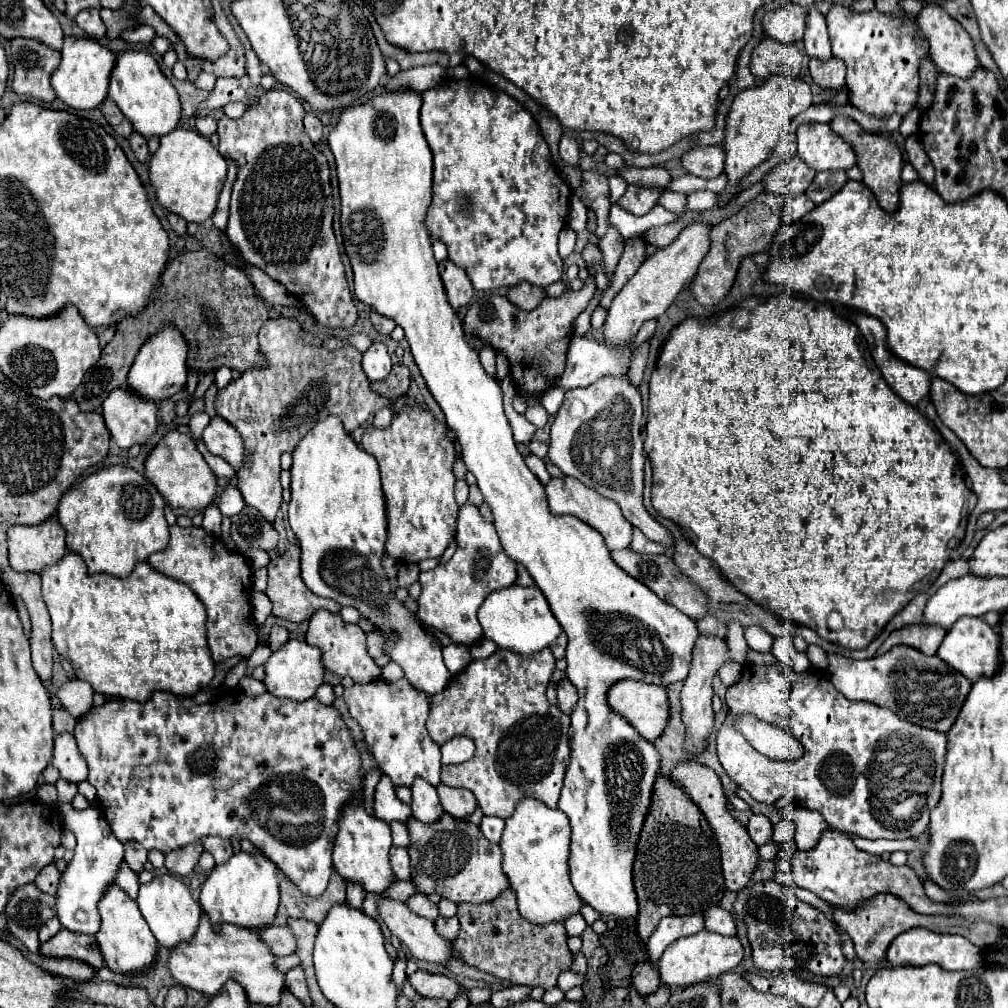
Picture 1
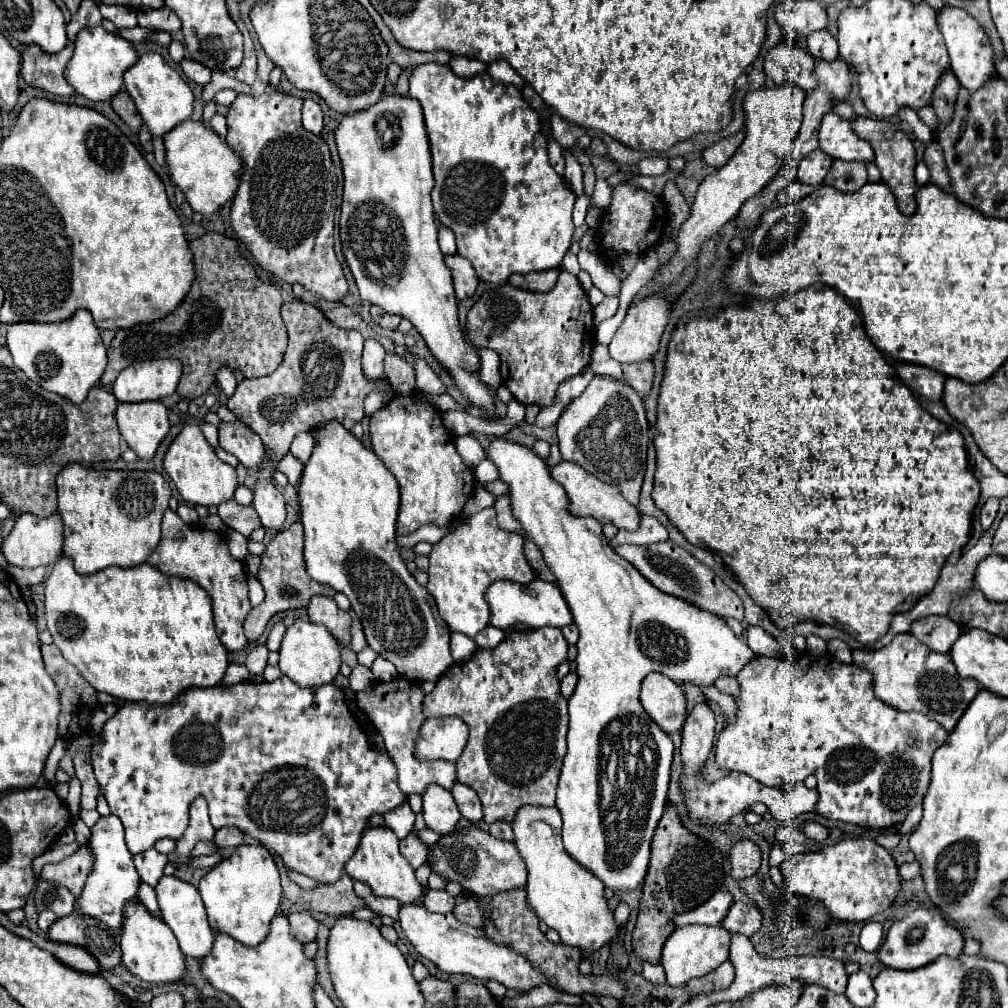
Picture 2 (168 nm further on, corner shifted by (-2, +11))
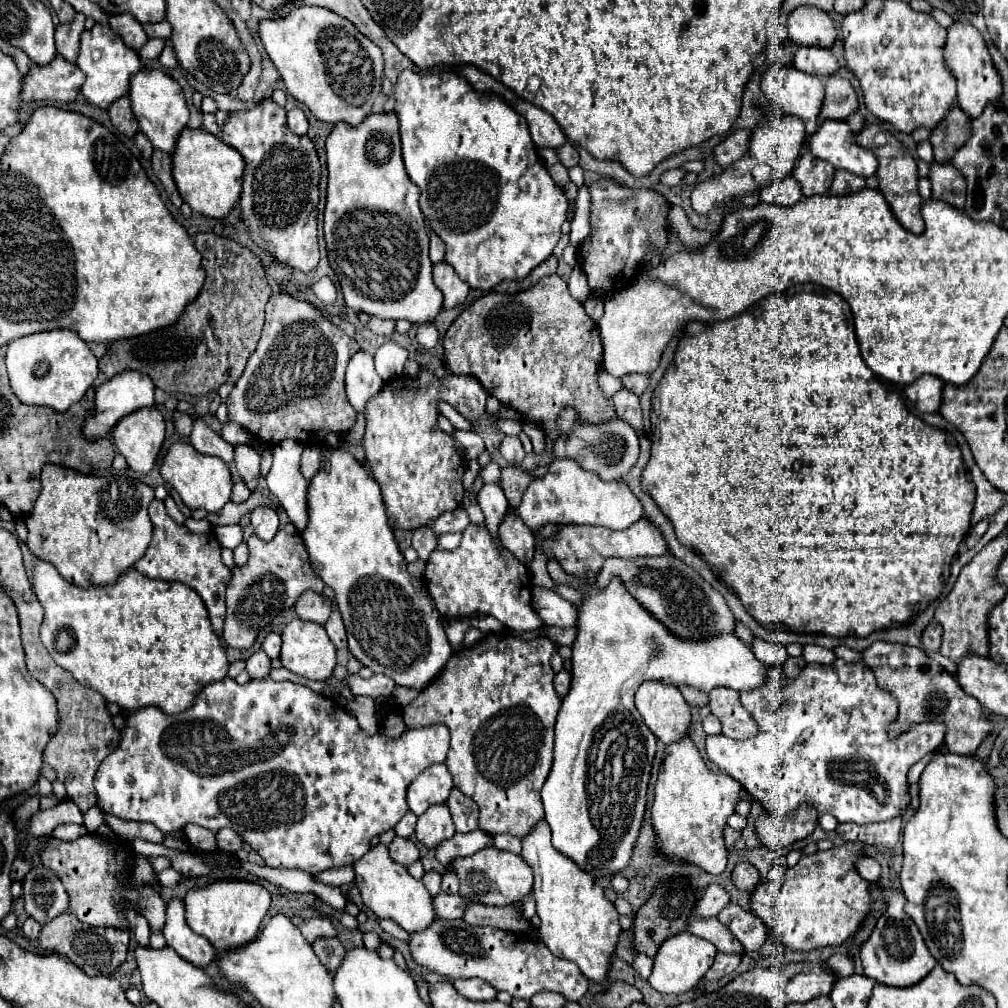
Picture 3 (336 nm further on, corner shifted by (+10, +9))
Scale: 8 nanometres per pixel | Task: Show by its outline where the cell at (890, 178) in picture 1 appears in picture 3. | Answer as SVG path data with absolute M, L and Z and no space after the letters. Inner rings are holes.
M865 125L865 129L857 135L857 143L861 143L861 147L873 151L879 159L879 189L885 195L887 203L891 205L893 213L897 215L899 223L913 233L921 233L925 231L925 223L921 219L921 195L919 195L919 173L917 173L917 163L913 159L913 155L901 145L901 141L897 137L893 137L891 133L883 131L879 125ZM883 133L883 143L877 143L877 135Z

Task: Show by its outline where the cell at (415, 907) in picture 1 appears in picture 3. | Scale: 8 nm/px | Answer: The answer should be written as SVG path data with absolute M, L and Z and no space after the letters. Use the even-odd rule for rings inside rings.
M439 893L433 899L433 907L437 909L437 915L441 919L461 919L467 907L467 899L461 895L449 895L449 893Z

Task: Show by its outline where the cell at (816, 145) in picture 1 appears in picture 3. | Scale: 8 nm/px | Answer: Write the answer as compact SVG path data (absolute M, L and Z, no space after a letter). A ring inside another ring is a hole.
M825 121L809 139L809 149L813 157L859 177L875 175L879 167L877 157L857 143L855 133L843 121Z

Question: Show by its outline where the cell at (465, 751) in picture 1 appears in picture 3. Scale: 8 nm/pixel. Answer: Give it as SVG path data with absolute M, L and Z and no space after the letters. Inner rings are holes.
M225 677L217 683L203 687L201 693L195 699L195 705L189 711L175 715L165 715L157 707L145 707L139 711L133 711L127 715L127 729L121 733L121 741L117 745L117 751L113 751L99 767L95 775L95 789L97 789L97 805L119 819L129 821L141 821L141 823L153 823L163 833L181 831L187 823L201 825L211 831L219 831L223 827L233 829L239 833L251 847L257 851L267 867L285 867L285 869L303 869L311 875L317 875L325 869L335 869L343 865L353 865L357 859L369 851L369 841L375 835L381 835L395 827L397 821L409 811L405 793L409 783L417 779L421 771L425 771L433 763L443 763L449 751L449 729L445 725L433 725L433 727L421 727L421 729L409 729L399 739L381 735L379 731L375 735L365 735L365 731L359 727L357 719L349 715L343 707L335 705L333 699L311 691L309 687L293 681L273 681L267 679L251 679L245 685L235 683L231 677Z

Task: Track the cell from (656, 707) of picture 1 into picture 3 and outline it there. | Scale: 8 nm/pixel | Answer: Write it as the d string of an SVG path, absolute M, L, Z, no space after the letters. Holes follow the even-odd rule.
M645 681L635 695L645 725L665 745L683 739L691 727L691 709L677 687L663 681Z

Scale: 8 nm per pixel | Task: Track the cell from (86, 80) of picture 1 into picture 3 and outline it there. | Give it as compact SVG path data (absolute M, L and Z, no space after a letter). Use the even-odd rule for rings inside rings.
M95 23L93 29L85 29L81 35L81 51L77 67L87 75L81 93L97 107L107 109L115 99L129 93L129 81L143 69L139 53L123 43L123 39L105 23Z

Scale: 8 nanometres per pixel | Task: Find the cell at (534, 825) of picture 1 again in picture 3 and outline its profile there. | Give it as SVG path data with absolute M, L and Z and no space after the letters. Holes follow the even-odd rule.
M539 823L533 833L523 837L521 857L529 863L535 875L533 897L537 901L537 915L541 919L537 929L541 941L551 949L553 955L573 961L587 979L605 983L621 933L615 905L605 897L603 889L589 873L551 847L551 829L547 823Z

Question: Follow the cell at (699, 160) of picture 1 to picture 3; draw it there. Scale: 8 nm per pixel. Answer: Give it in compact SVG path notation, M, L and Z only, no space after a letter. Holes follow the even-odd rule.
M737 129L735 133L731 133L721 145L715 147L717 163L721 167L729 167L731 163L735 163L739 157L747 153L749 141L751 141L751 131L747 129Z

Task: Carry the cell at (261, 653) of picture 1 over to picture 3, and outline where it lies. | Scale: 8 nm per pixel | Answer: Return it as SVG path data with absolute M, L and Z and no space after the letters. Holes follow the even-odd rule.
M257 651L247 659L247 673L251 679L269 677L269 671L271 671L271 659L263 651Z

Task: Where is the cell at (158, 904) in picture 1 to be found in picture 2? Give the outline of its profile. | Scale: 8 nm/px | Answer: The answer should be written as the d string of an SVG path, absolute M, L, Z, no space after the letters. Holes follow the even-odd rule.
M171 875L171 877L161 877L161 881L155 885L155 895L157 895L161 919L175 933L181 951L189 957L195 957L195 959L205 957L213 947L215 933L211 931L211 927L207 923L207 913L205 913L205 907L203 907L203 901L201 901L197 887Z

